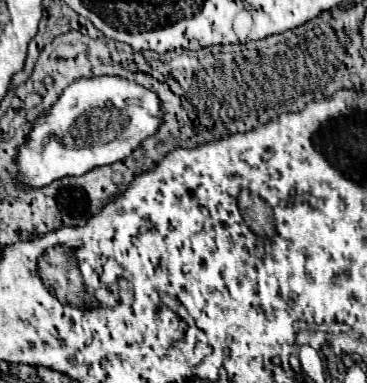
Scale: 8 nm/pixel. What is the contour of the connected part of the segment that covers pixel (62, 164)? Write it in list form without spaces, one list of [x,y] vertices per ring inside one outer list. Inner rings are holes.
[[[118,75],[78,79],[64,89],[56,105],[40,117],[30,131],[26,145],[18,149],[22,183],[44,187],[66,175],[84,175],[86,171],[122,161],[146,137],[162,125],[162,101],[158,95],[134,81]]]

